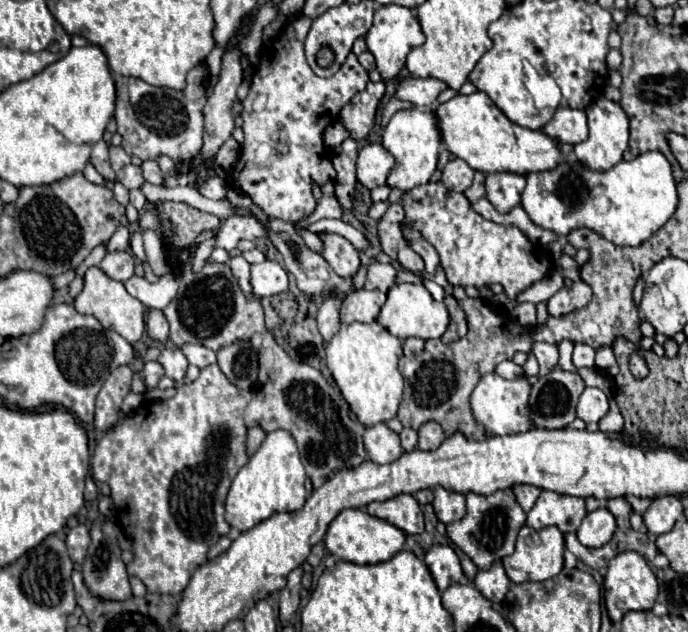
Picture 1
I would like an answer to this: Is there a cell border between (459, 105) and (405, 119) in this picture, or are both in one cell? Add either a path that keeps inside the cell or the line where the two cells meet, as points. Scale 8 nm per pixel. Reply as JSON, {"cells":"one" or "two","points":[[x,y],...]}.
{"cells":"two","points":[[434,110],[436,118],[438,119],[438,126],[440,129],[442,144]]}

